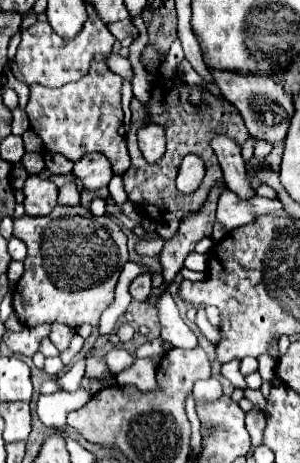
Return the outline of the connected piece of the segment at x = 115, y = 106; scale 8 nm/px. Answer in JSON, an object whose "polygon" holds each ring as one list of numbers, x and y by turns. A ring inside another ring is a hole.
{"polygon":[[97,57,95,63,91,63,89,75,77,83,67,83,59,89,33,85,29,103,25,107,31,129,43,139,47,151,61,153,73,163,89,151,99,151,111,161,113,175,123,175,131,165,131,157,127,143,119,133,123,121,121,81,123,79,119,75,107,69,105,57]]}

